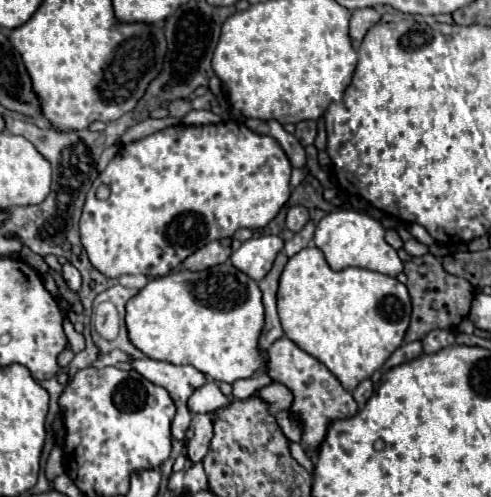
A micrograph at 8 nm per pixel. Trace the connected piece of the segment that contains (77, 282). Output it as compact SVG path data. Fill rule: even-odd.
M65 264L63 266L63 278L65 278L65 282L67 282L67 286L71 288L71 290L79 290L81 288L81 274L79 274L79 270L75 270L75 266L71 266L71 264Z

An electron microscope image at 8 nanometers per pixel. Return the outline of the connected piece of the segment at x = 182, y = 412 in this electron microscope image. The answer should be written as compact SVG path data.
M179 406L177 408L177 414L171 422L171 434L175 440L183 440L185 438L185 430L189 428L189 422L191 422L191 414L187 410L187 406Z

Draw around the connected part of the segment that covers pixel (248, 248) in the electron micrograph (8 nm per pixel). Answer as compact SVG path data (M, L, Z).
M261 236L251 238L241 244L239 250L231 254L231 262L235 268L245 272L255 282L261 282L271 270L277 254L283 250L281 236Z

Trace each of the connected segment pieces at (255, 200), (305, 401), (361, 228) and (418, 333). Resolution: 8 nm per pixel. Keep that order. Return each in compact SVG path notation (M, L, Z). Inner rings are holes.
M227 120L207 126L171 126L137 142L123 144L117 156L97 176L87 192L79 222L81 242L91 264L109 278L119 278L121 274L165 276L211 240L233 236L237 228L267 226L291 196L289 176L291 164L283 148L271 136L251 132L243 122ZM101 184L111 190L107 200L95 196Z
M281 336L279 340L275 340L269 346L269 350L267 350L267 374L273 382L279 382L291 390L293 402L291 402L289 414L291 414L291 420L299 420L301 430L303 430L301 444L309 452L319 450L323 438L327 436L327 428L333 420L351 418L359 412L353 396L347 390L343 390L341 382L327 370L327 366L321 364L317 358L309 356L307 352L303 352L287 336Z
M337 210L319 220L315 228L315 246L325 254L325 260L331 266L331 270L359 266L379 274L397 276L403 270L403 262L399 260L395 248L391 248L383 236L385 236L383 224L373 220L371 216L353 210Z
M433 254L411 258L409 262L405 262L403 272L407 276L405 286L407 286L411 302L413 302L411 326L407 330L405 342L423 340L435 328L457 328L461 324L461 320L467 318L473 296L475 296L475 288L465 278L457 278L457 276L447 274L443 270L439 258L435 258Z

